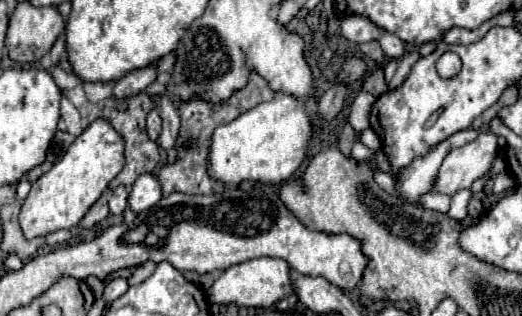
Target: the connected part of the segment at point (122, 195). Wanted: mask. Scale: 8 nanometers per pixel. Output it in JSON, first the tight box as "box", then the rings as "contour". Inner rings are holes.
{"box":[109,185,129,215],"contour":[[[119,185],[117,189],[113,189],[111,199],[109,199],[109,211],[115,213],[115,215],[123,213],[125,207],[127,207],[127,197],[129,197],[129,193],[127,193],[127,189],[123,185]]]}

